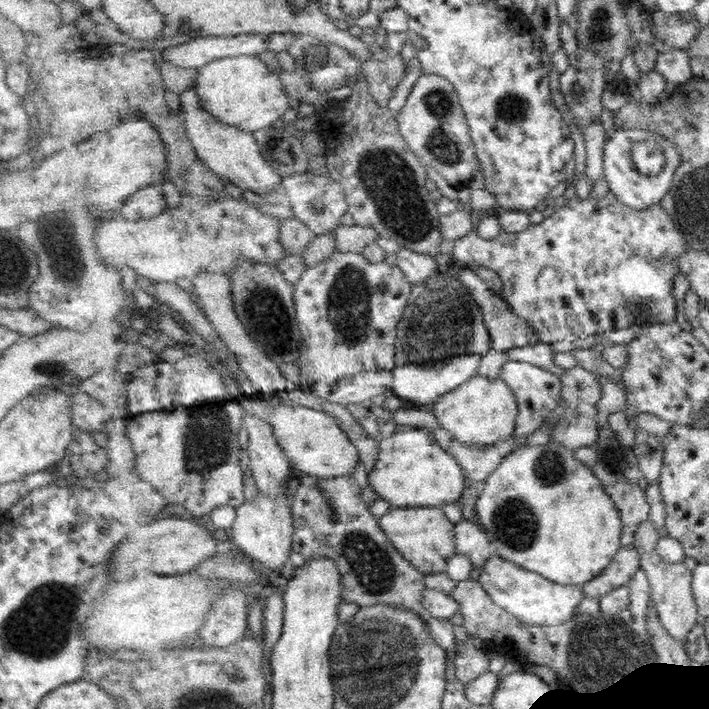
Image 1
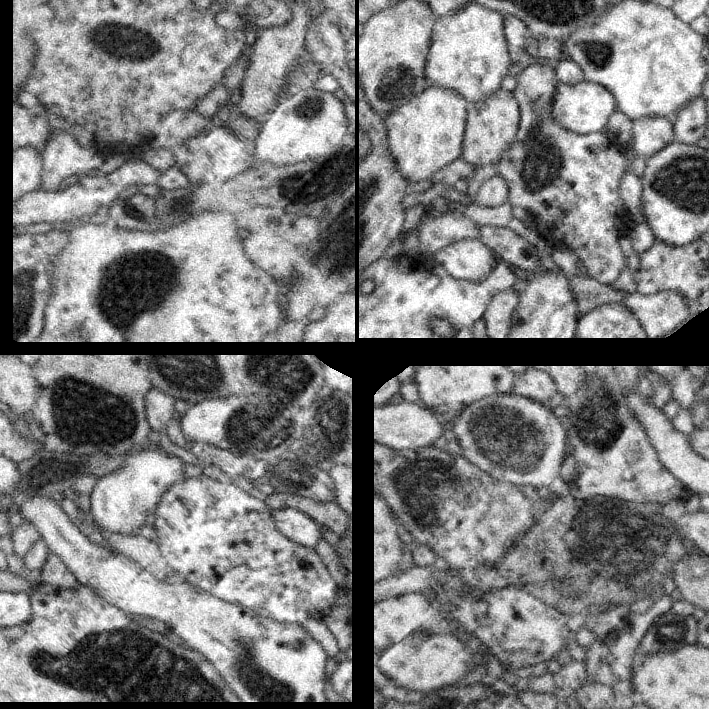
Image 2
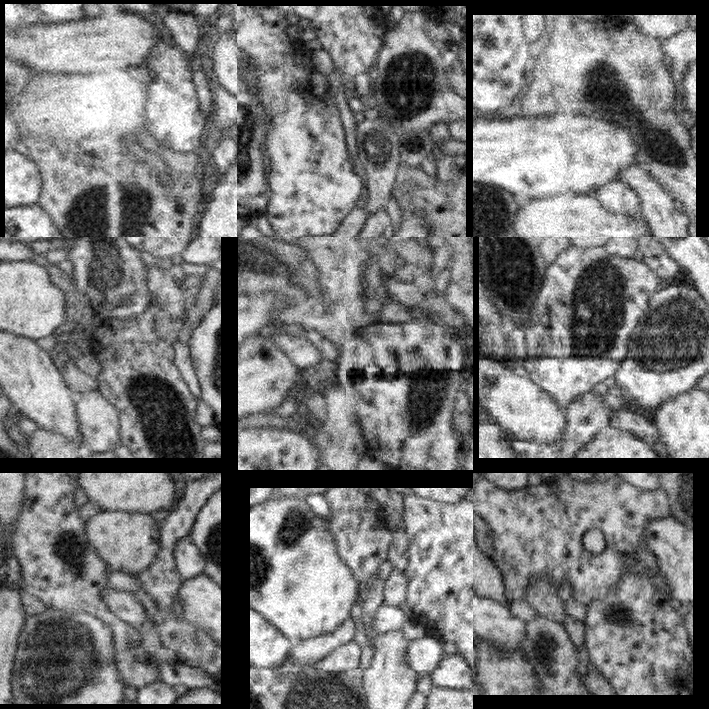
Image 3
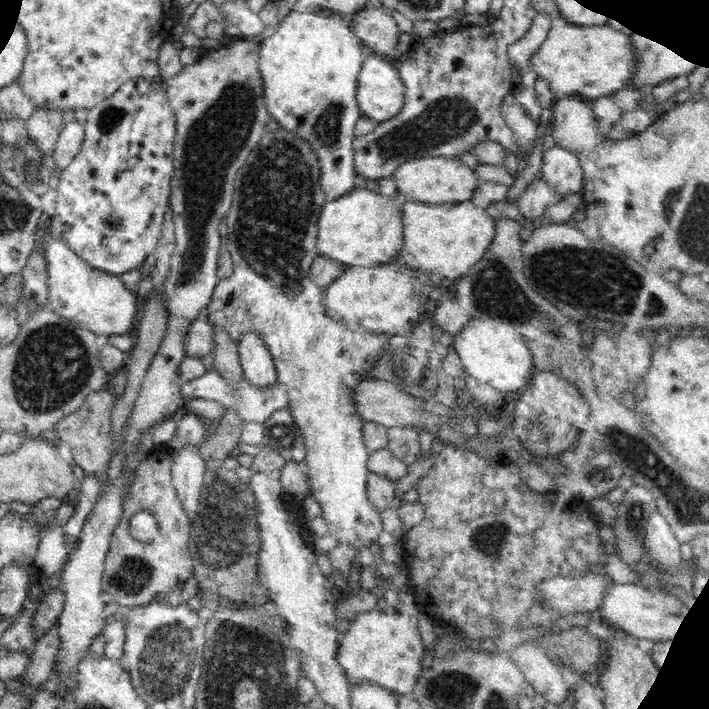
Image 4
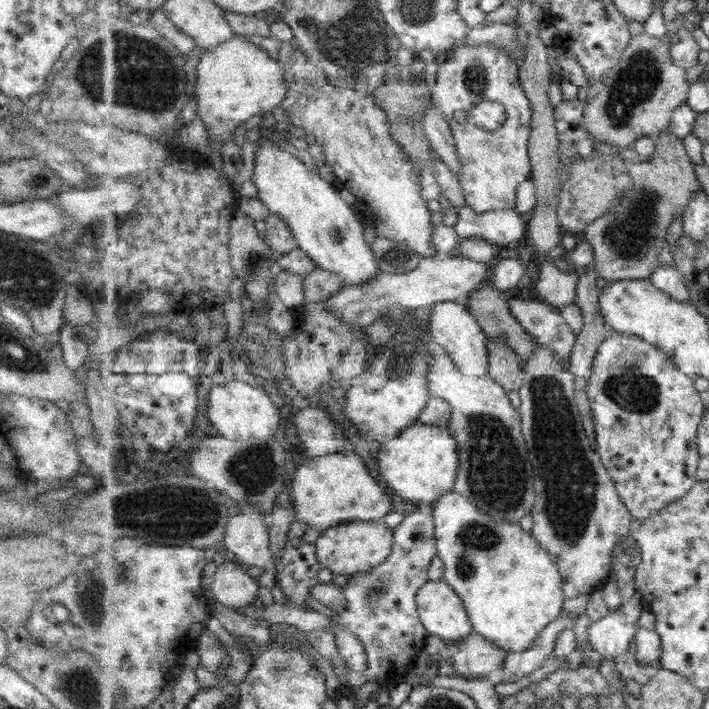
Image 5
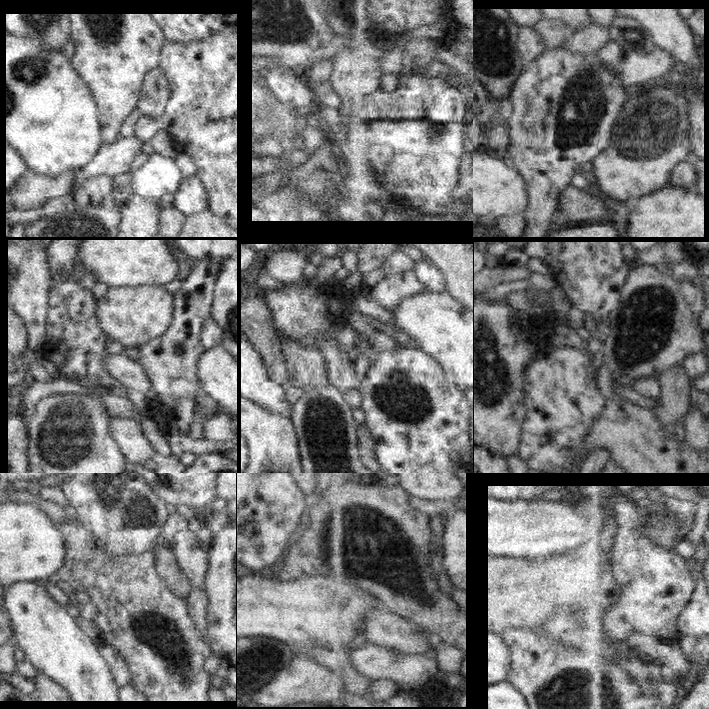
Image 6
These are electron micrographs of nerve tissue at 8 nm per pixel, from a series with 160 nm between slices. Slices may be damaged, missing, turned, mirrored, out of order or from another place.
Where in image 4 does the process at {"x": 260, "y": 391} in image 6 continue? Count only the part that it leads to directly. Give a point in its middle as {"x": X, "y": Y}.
{"x": 257, "y": 368}

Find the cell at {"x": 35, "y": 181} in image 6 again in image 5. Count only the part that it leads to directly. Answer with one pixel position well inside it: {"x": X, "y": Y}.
{"x": 475, "y": 657}

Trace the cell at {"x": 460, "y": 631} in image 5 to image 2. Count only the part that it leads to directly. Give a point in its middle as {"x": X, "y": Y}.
{"x": 586, "y": 106}

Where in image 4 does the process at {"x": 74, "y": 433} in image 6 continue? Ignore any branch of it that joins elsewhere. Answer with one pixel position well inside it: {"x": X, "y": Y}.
{"x": 582, "y": 60}

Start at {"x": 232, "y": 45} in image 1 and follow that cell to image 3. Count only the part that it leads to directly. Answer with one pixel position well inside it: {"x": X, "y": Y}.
{"x": 685, "y": 47}

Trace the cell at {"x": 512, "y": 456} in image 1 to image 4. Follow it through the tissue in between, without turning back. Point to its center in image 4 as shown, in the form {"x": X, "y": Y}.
{"x": 309, "y": 65}

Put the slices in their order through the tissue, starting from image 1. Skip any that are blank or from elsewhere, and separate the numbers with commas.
1, 3, 6, 5, 4, 2

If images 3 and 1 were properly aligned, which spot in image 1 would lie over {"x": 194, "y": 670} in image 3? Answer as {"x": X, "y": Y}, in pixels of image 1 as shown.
{"x": 501, "y": 655}

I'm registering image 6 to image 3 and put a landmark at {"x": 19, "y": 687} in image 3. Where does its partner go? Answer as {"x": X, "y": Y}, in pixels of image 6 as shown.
{"x": 42, "y": 460}

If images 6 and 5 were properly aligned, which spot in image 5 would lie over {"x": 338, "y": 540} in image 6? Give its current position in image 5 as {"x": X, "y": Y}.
{"x": 108, "y": 70}

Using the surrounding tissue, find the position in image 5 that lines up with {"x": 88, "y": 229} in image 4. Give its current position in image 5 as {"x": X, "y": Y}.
{"x": 649, "y": 370}

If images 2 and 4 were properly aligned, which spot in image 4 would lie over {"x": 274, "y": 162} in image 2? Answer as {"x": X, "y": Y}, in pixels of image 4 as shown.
{"x": 550, "y": 379}

